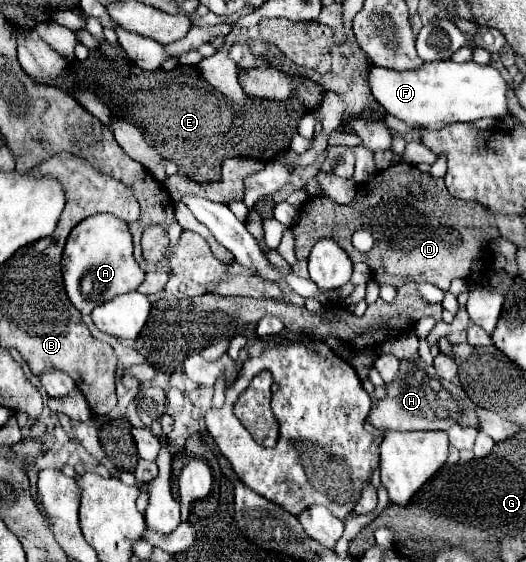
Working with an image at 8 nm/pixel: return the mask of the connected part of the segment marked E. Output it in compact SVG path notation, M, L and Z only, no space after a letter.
M89 50L87 60L83 60L83 62L73 60L67 68L67 74L69 74L69 78L67 78L65 86L71 88L71 84L73 84L73 90L81 90L81 92L89 90L91 94L95 94L111 110L113 118L135 124L141 130L141 134L149 146L153 146L163 158L175 162L181 176L187 176L199 184L219 182L221 166L223 166L225 158L245 156L245 158L255 158L261 162L271 162L273 158L281 156L285 150L289 150L289 142L297 134L297 124L307 114L307 108L295 98L289 98L285 102L269 102L269 100L249 96L247 106L237 108L231 104L229 98L221 96L205 78L201 78L199 68L195 68L195 66L179 64L171 72L165 72L165 70L145 72L137 66L131 66L129 78L121 78L121 76L117 76L115 66L111 62L107 62L107 58L103 58L99 54L99 50Z

